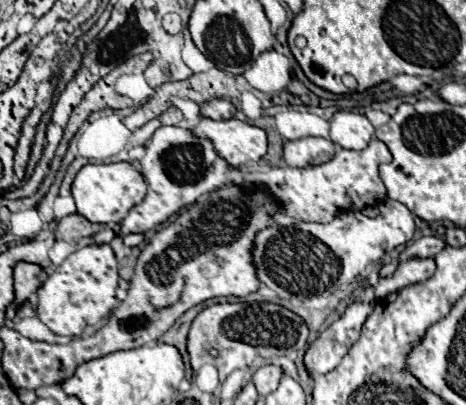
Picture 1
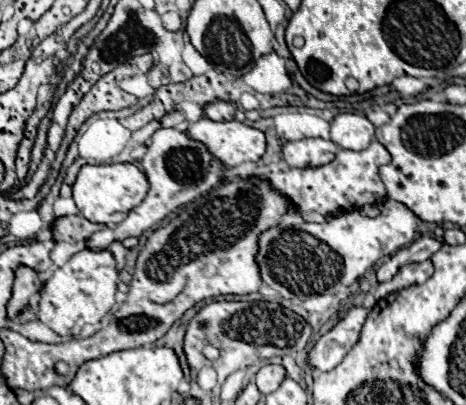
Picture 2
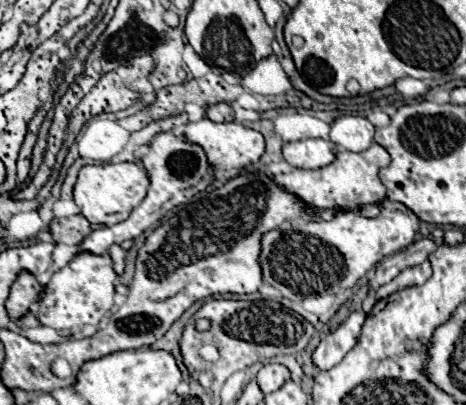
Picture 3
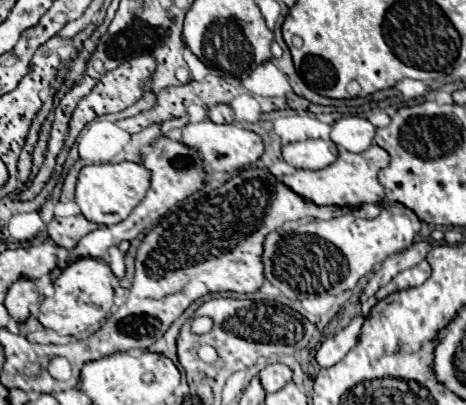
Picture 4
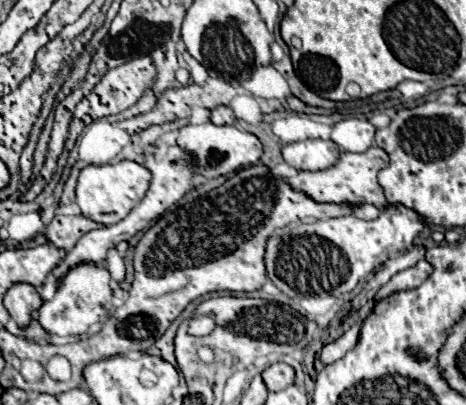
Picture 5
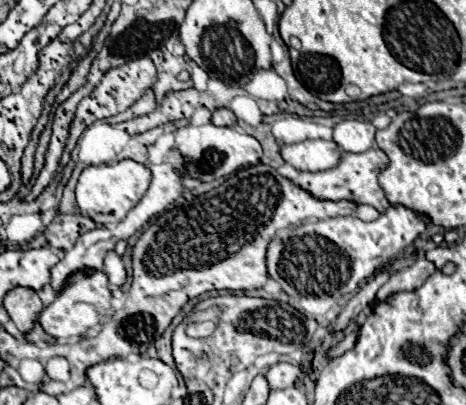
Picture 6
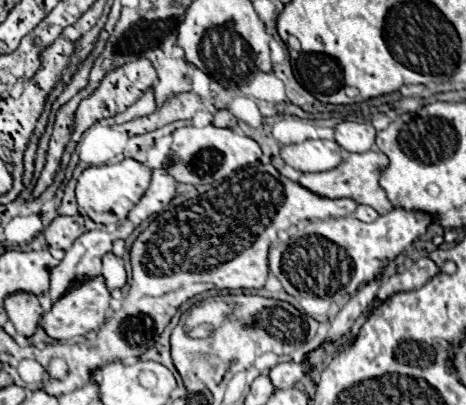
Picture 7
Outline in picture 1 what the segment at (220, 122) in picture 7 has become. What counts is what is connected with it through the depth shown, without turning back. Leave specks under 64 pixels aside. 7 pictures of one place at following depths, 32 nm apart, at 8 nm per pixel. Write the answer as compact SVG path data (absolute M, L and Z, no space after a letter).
M220 98L204 102L200 106L200 110L202 110L202 116L212 118L212 120L230 120L234 116L234 112L236 112L236 108L234 108L234 104L230 100L220 100Z

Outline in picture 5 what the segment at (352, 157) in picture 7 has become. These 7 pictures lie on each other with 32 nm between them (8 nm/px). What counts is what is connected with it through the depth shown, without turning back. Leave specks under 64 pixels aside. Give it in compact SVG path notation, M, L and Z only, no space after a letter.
M370 148L362 154L352 154L352 152L342 152L340 160L328 168L328 170L320 170L320 172L298 172L296 178L288 178L288 182L296 188L306 192L310 198L314 198L316 202L350 202L350 204L360 204L360 202L368 202L374 204L378 210L384 210L388 206L386 198L384 198L384 190L378 184L376 176L378 172L388 164L388 154L382 148Z

